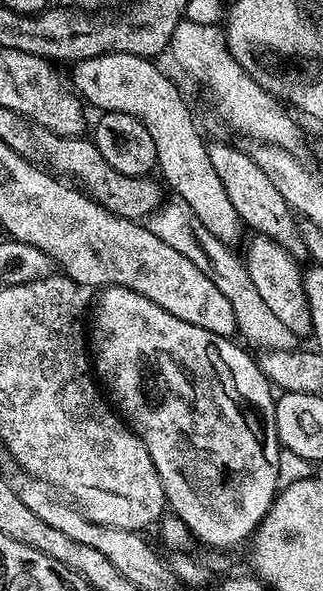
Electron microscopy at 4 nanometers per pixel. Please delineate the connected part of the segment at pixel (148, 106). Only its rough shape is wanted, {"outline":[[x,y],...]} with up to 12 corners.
{"outline":[[155,60],[71,66],[91,108],[137,117],[163,184],[231,247],[242,222],[179,87]]}

